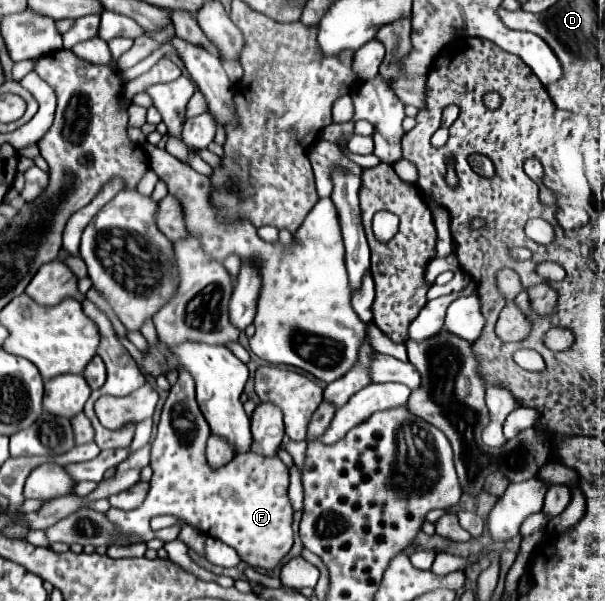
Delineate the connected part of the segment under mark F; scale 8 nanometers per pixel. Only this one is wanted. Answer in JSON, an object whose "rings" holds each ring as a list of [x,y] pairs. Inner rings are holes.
{"rings":[[[184,369],[178,373],[178,381],[170,389],[168,401],[162,409],[158,435],[152,441],[150,467],[154,469],[154,475],[146,501],[132,511],[120,511],[112,507],[106,515],[122,533],[136,533],[144,537],[144,541],[176,539],[180,533],[178,527],[160,531],[150,527],[150,519],[156,515],[176,515],[186,525],[192,525],[194,529],[208,533],[210,537],[220,539],[236,549],[244,563],[252,567],[274,569],[292,549],[288,467],[278,457],[258,457],[258,453],[248,453],[234,457],[220,469],[210,469],[204,455],[210,429],[194,397],[194,379]]]}

